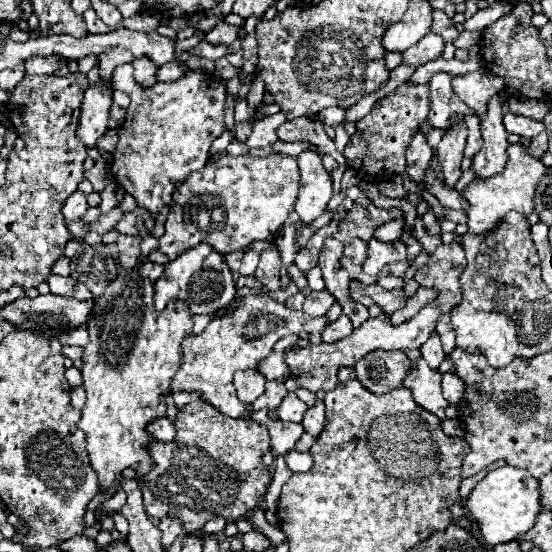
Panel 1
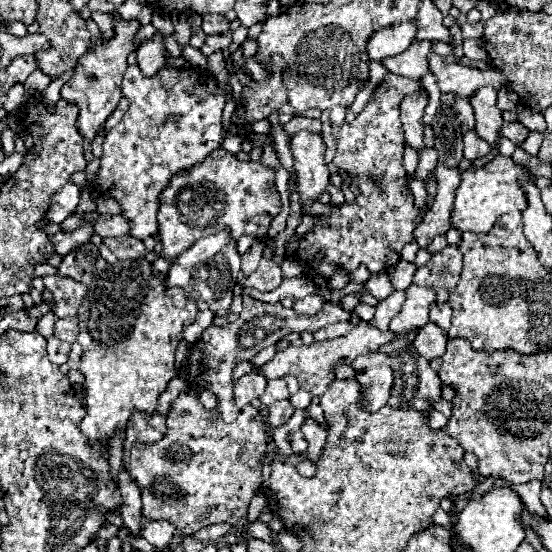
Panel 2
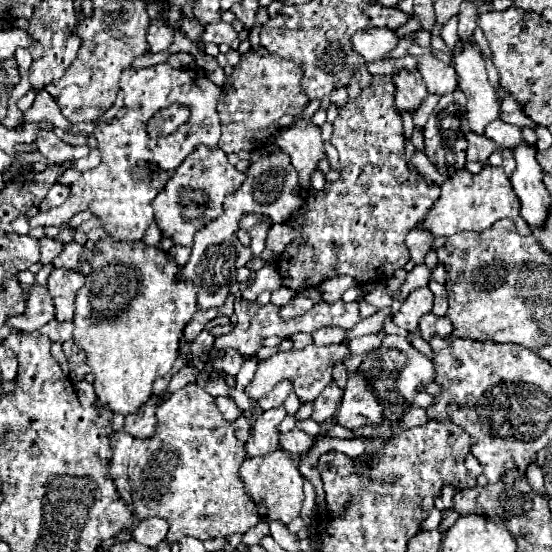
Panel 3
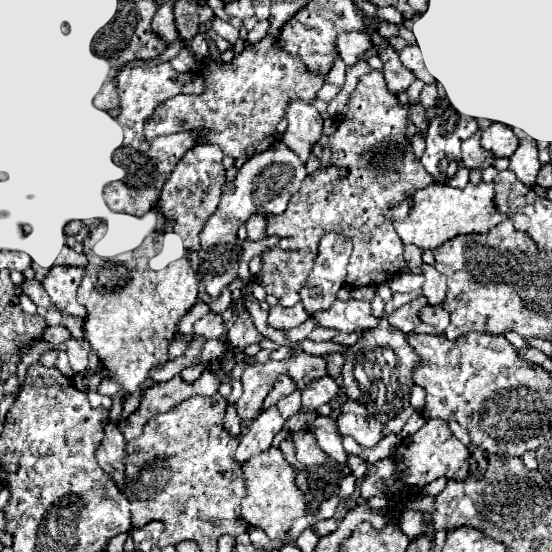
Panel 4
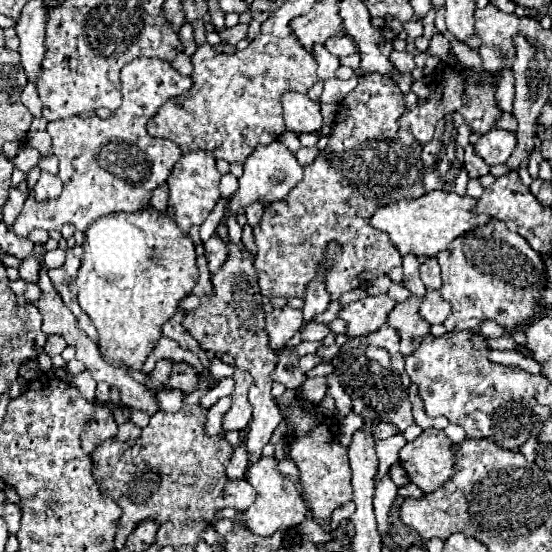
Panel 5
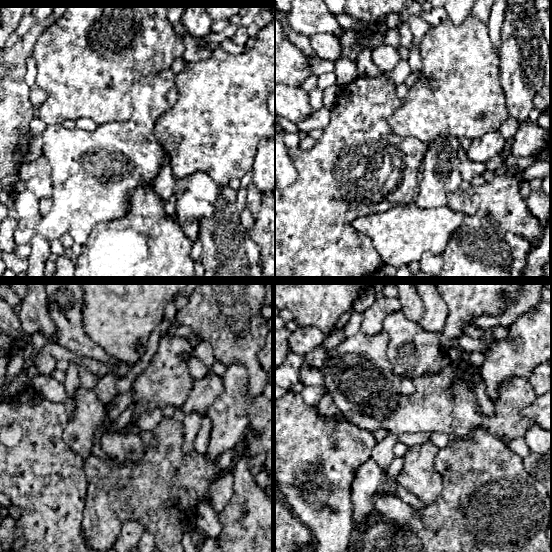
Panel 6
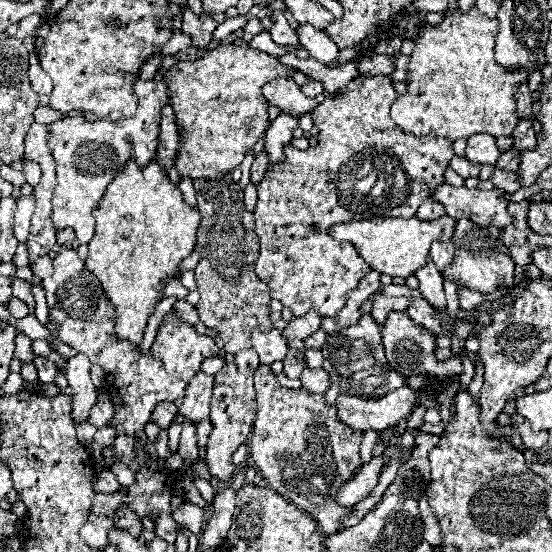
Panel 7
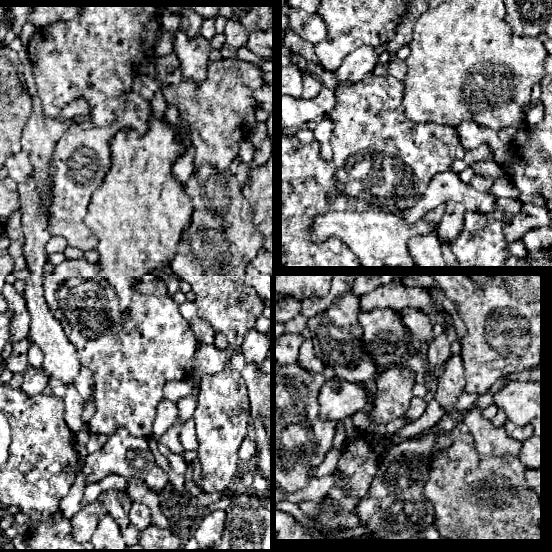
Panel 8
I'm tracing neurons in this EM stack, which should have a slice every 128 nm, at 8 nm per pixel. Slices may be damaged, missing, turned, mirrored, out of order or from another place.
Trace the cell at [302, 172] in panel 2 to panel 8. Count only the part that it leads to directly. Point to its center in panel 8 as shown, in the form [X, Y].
[286, 80]

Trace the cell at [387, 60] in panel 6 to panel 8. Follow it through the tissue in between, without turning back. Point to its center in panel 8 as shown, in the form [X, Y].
[360, 62]

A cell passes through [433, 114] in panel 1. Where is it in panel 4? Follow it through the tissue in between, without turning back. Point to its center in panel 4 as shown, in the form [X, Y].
[454, 124]

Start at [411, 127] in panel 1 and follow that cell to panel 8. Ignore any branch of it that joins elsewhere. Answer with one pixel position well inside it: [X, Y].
[381, 162]

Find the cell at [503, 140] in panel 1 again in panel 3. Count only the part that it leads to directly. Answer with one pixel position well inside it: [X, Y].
[483, 106]

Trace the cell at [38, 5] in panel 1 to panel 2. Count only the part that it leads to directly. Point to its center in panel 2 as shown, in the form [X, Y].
[69, 38]

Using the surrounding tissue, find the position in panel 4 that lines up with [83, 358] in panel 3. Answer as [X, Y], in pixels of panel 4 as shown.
[83, 358]

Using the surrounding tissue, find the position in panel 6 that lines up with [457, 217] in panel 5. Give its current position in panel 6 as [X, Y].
[454, 216]

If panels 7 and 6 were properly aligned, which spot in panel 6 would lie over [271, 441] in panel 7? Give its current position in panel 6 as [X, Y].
[265, 449]

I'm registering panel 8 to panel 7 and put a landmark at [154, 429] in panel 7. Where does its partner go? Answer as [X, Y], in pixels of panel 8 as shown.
[148, 426]

